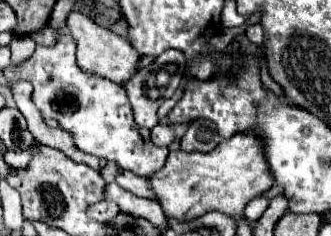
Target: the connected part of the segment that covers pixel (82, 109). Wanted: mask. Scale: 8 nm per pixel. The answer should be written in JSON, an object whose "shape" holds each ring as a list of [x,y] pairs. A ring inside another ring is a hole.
{"shape":[[[60,34],[54,46],[36,46],[36,52],[20,66],[18,76],[30,80],[34,86],[32,102],[44,118],[54,118],[58,126],[74,138],[78,150],[150,178],[164,166],[168,148],[156,146],[150,140],[148,128],[138,128],[122,86],[104,78],[92,78],[78,68],[74,48],[74,38],[70,38],[70,34]]]}

